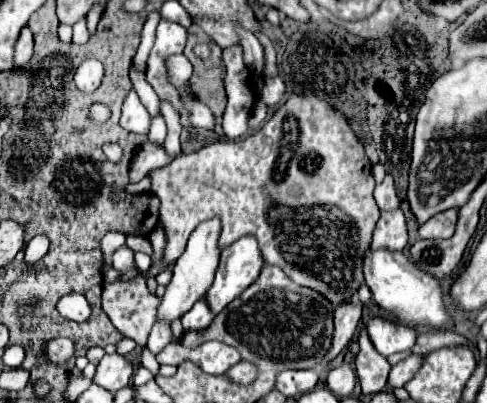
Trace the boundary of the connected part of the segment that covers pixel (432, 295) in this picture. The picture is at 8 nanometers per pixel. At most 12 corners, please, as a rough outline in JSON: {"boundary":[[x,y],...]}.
{"boundary":[[368,248],[372,298],[430,330],[448,314],[438,280],[404,252]]}

